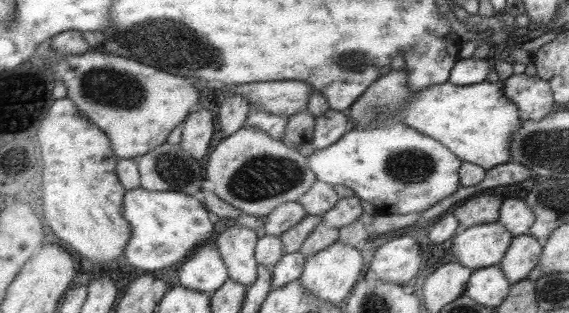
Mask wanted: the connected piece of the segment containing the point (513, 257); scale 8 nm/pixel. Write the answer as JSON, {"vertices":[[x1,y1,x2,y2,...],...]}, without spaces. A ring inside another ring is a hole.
{"vertices":[[531,234,514,236,499,265,507,279,514,284,528,277,535,264,539,263,542,251,543,246]]}

